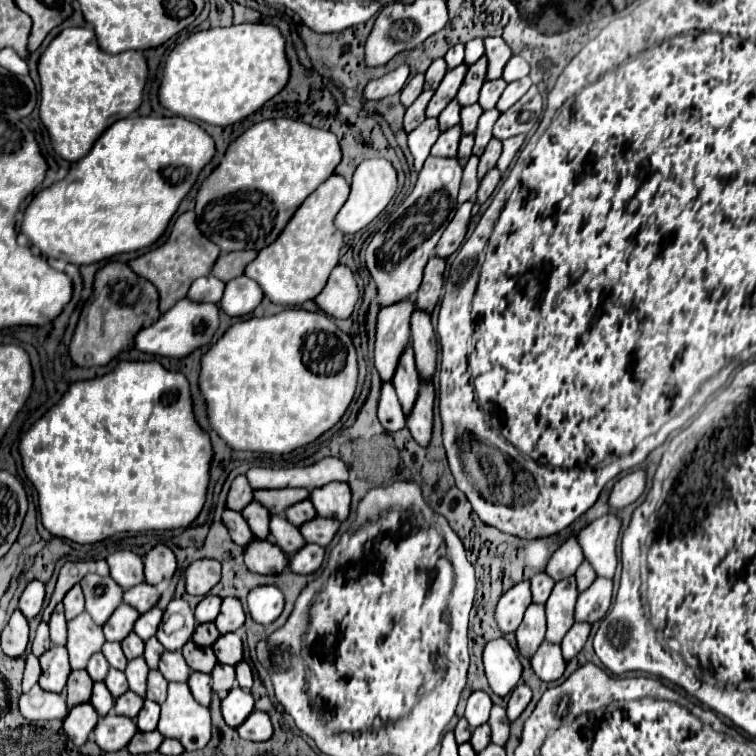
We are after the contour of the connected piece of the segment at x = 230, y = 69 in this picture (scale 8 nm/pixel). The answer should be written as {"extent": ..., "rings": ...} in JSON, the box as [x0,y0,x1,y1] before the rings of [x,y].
{"extent":[160,24,290,126],"rings":[[[240,24],[230,28],[210,28],[192,34],[178,44],[164,66],[164,78],[160,88],[160,102],[176,116],[188,120],[230,126],[238,120],[260,110],[270,98],[280,94],[290,78],[290,62],[286,58],[286,42],[278,26],[274,24]]]}

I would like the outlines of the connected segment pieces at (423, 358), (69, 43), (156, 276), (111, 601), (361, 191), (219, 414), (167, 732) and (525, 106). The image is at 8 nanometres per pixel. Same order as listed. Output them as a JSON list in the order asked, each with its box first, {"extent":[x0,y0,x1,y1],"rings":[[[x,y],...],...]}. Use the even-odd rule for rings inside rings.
[{"extent":[412,310,438,380],"rings":[[[414,310],[414,316],[412,316],[412,348],[416,354],[416,368],[418,368],[420,376],[424,380],[430,380],[436,374],[436,366],[438,366],[438,338],[434,336],[430,316],[422,310]]]},{"extent":[38,28,148,162],"rings":[[[66,28],[42,54],[38,74],[42,82],[40,118],[50,132],[52,146],[64,160],[78,162],[106,128],[138,110],[148,80],[148,62],[140,50],[120,54],[100,50],[90,28]]]},{"extent":[130,212,220,312],"rings":[[[184,212],[176,220],[168,242],[152,252],[140,256],[140,258],[134,258],[130,262],[130,268],[134,268],[134,272],[140,272],[140,276],[150,280],[152,284],[156,284],[156,288],[160,290],[160,296],[162,296],[160,308],[162,308],[162,312],[168,312],[178,300],[186,298],[186,294],[196,278],[210,274],[218,256],[220,256],[220,248],[214,242],[210,242],[208,238],[204,238],[202,232],[198,230],[196,214]],[[192,226],[194,226],[194,230],[192,230]]]},{"extent":[80,574,124,624],"rings":[[[98,574],[84,576],[80,586],[86,596],[86,612],[94,618],[96,624],[106,624],[106,620],[122,604],[124,590],[110,576]]]},{"extent":[334,158,398,234],"rings":[[[380,158],[364,160],[354,172],[350,198],[346,200],[346,204],[342,206],[342,210],[338,212],[338,216],[334,220],[336,228],[342,230],[344,234],[354,234],[354,232],[366,228],[388,206],[388,202],[394,198],[396,188],[398,188],[398,174],[396,174],[396,168],[392,166],[392,162],[380,160]]]},{"extent":[200,308,358,454],"rings":[[[302,308],[238,322],[202,356],[200,388],[210,406],[212,428],[234,450],[288,454],[318,440],[340,422],[354,400],[356,384],[358,358],[352,338],[342,332],[330,316]]]},{"extent":[158,682,212,750],"rings":[[[170,682],[168,698],[162,704],[158,732],[164,738],[176,738],[186,750],[200,750],[212,738],[210,710],[198,704],[182,682]]]},{"extent":[494,86,542,140],"rings":[[[532,86],[510,110],[506,110],[494,124],[494,138],[506,140],[516,134],[528,134],[542,116],[542,96],[538,86]]]}]

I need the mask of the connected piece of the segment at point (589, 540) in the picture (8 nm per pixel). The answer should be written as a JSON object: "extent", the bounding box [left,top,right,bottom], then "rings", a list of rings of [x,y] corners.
{"extent":[578,512,622,576],"rings":[[[608,512],[606,516],[590,522],[580,534],[578,540],[582,544],[586,560],[594,566],[598,576],[614,576],[618,566],[616,542],[620,538],[622,518],[618,512]]]}

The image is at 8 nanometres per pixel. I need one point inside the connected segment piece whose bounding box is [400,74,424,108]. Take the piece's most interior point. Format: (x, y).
(412, 90)

